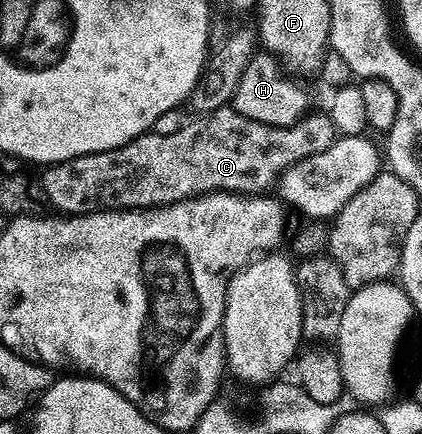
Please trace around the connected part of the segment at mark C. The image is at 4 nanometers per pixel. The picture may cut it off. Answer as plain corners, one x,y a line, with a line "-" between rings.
233,106
218,108
212,112
200,115
199,120
191,120
188,124
180,126
176,132
159,132
160,130
148,130
142,136
133,138
129,142
125,142
121,146
117,146
113,150
105,150
104,152
94,152
93,154
85,154
78,156
72,160
66,160
60,164
53,164
42,169
43,172
43,192
47,195
47,200
52,204
54,211
59,214
69,216
83,216
87,212
97,212
100,210
138,210
141,208
162,208
165,204
176,204
182,200
192,200
195,196
207,196
210,192
233,192
236,194
267,194
278,185
280,176
290,170
294,164
301,162
305,158
309,158
313,154
321,154
321,150
325,150
337,138
337,133
330,115
314,116
308,114
302,120
298,120
293,126
269,126
265,122
257,122
253,118
245,118
245,114
241,114

